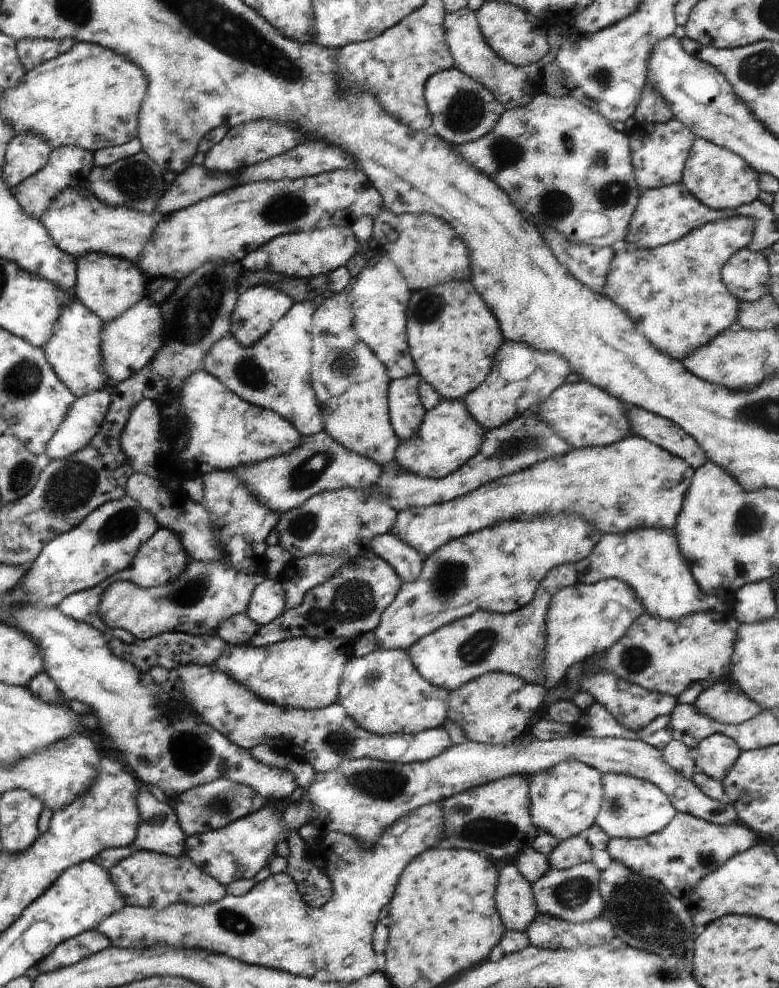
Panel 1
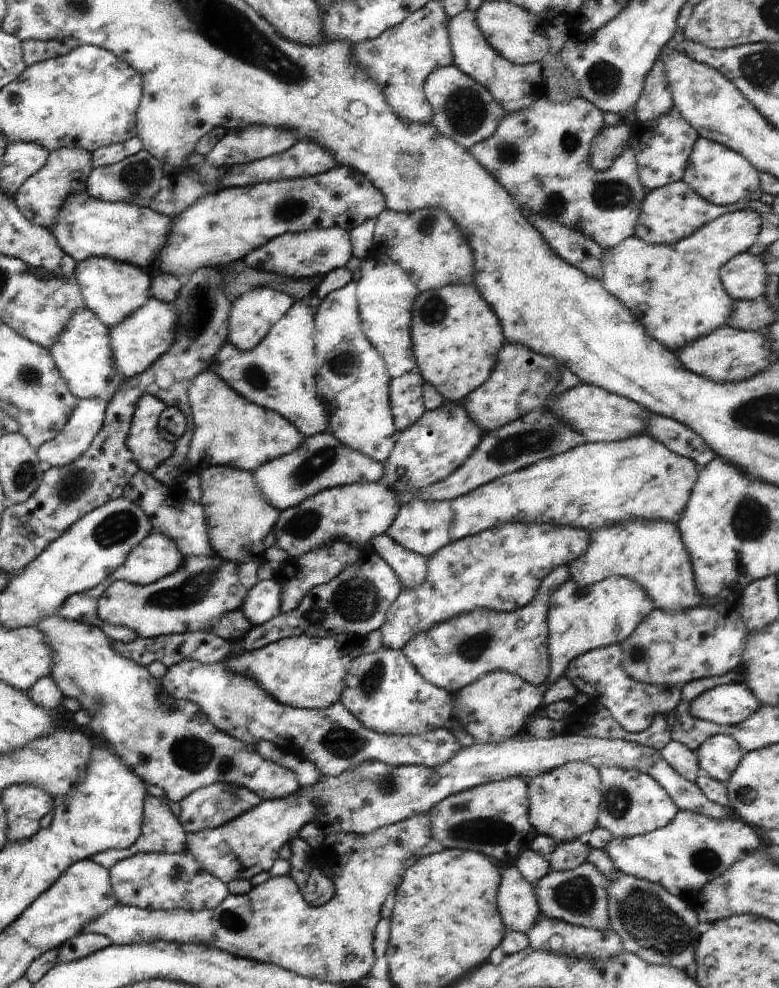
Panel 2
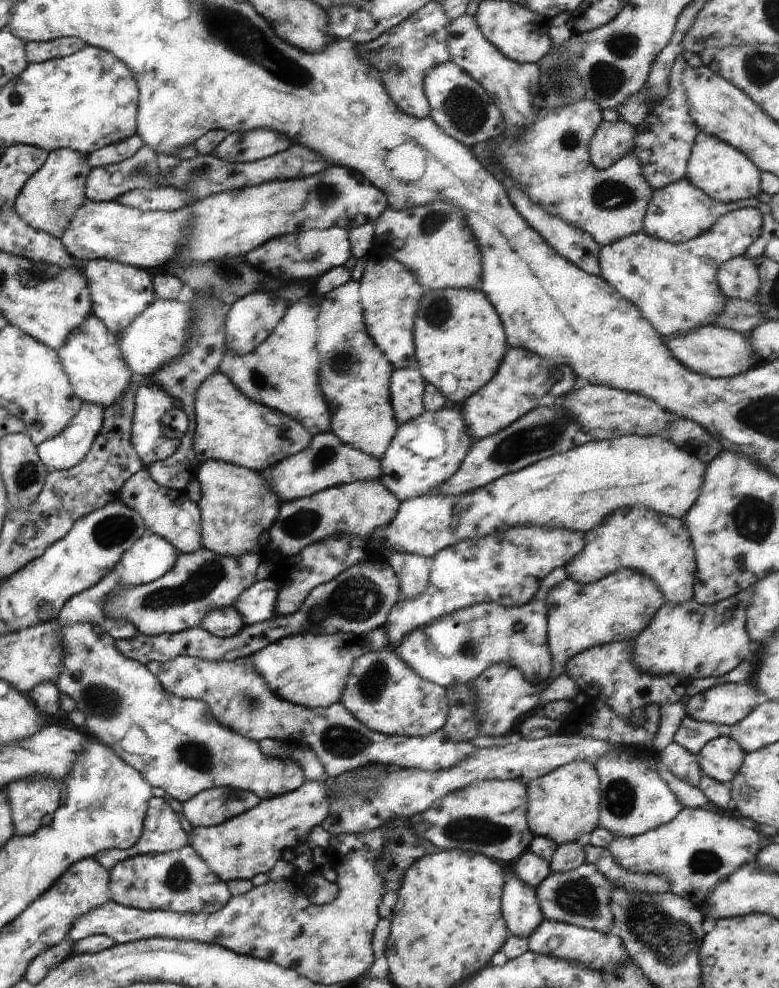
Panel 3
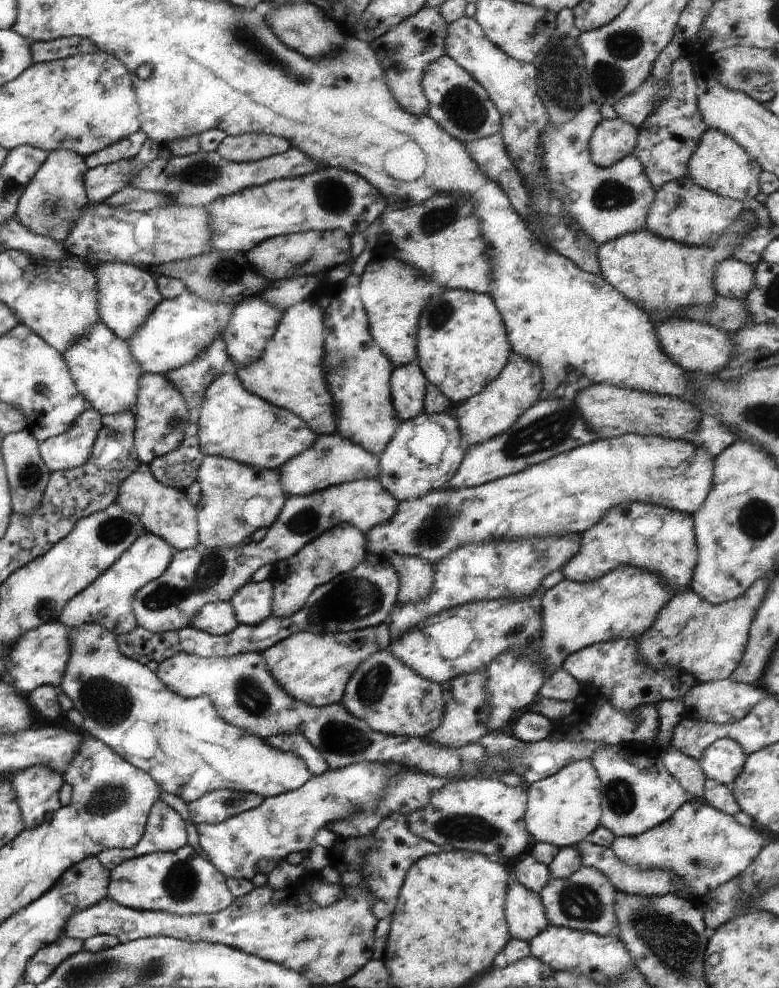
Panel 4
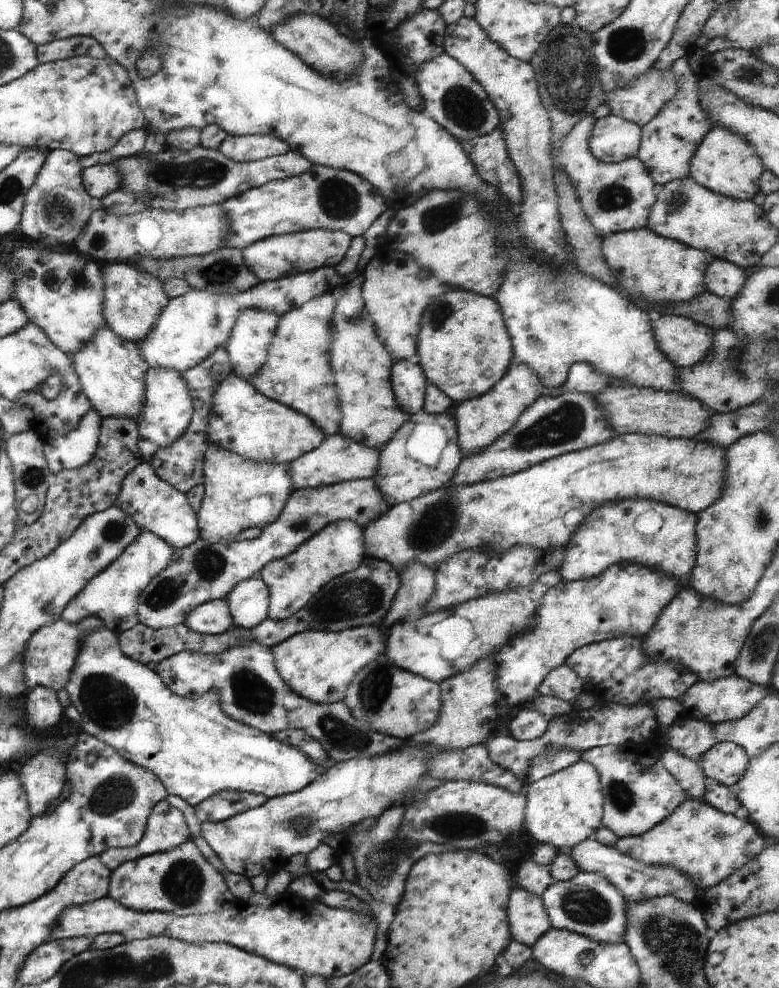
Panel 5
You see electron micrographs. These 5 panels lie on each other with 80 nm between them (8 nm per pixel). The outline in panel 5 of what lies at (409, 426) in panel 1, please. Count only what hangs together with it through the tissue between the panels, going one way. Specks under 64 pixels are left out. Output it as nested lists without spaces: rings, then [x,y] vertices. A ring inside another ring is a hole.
[[[416,357],[394,362],[391,387],[400,410],[412,416],[423,410],[428,380]]]

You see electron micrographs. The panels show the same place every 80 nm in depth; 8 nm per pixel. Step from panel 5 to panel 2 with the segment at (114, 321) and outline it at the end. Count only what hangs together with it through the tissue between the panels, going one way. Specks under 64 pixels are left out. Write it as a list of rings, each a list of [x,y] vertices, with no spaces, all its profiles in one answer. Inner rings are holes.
[[[90,257],[78,262],[78,271],[74,274],[82,287],[86,307],[100,318],[109,328],[119,325],[132,313],[138,312],[148,302],[150,296],[150,278],[146,272],[138,270],[136,265],[116,259]]]

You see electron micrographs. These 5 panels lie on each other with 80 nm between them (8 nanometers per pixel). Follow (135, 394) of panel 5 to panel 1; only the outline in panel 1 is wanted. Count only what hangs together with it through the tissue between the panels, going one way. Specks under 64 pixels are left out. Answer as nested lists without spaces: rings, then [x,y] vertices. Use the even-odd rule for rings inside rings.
[[[79,300],[61,309],[57,329],[46,345],[45,354],[53,369],[63,382],[74,392],[75,398],[109,389],[109,376],[103,369],[102,354],[104,322],[95,312],[88,310]]]

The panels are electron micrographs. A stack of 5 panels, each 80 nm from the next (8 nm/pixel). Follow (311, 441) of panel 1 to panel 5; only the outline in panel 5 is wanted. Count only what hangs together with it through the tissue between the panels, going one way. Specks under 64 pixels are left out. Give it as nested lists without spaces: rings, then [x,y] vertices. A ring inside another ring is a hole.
[[[340,432],[327,435],[320,446],[290,463],[293,486],[296,489],[318,488],[349,480],[371,479],[379,467],[379,452],[377,448],[354,442]]]

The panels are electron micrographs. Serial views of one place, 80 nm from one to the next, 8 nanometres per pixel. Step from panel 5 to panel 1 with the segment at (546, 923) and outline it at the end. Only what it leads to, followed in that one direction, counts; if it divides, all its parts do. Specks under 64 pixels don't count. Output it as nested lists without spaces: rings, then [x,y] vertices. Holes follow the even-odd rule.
[[[514,862],[499,872],[495,903],[508,931],[524,932],[538,914],[532,885],[520,874]]]

